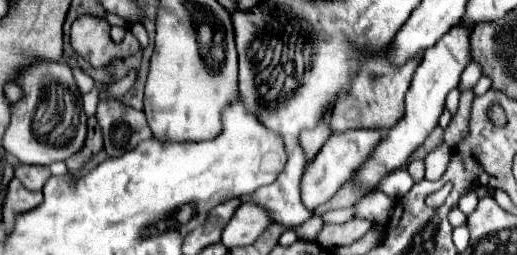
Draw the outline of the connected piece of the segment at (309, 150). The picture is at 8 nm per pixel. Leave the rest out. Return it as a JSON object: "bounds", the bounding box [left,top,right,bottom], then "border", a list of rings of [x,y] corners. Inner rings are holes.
{"bounds":[300,124,330,162],"border":[[[318,124],[314,130],[302,132],[300,140],[302,140],[302,148],[306,150],[308,162],[316,156],[316,152],[322,148],[322,144],[328,140],[328,136],[330,136],[330,132],[328,132],[326,124]]]}

